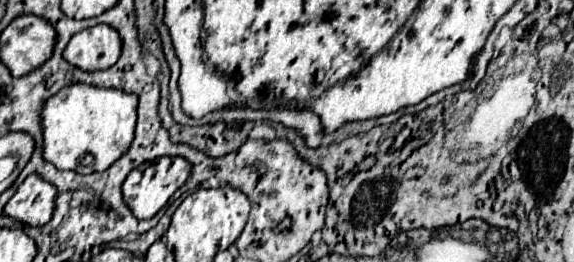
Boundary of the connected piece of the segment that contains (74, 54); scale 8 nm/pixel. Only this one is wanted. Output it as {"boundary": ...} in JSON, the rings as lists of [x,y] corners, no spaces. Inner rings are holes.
{"boundary":[[[93,26],[69,40],[63,58],[79,70],[97,72],[113,66],[121,56],[121,50],[123,42],[117,30],[111,26]]]}

